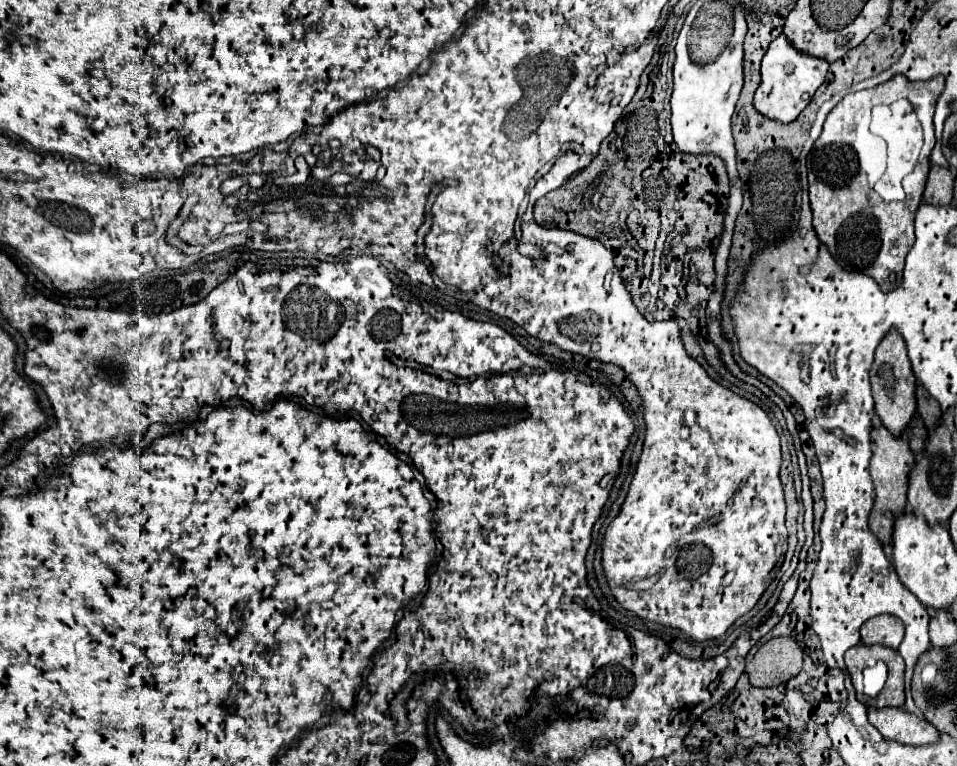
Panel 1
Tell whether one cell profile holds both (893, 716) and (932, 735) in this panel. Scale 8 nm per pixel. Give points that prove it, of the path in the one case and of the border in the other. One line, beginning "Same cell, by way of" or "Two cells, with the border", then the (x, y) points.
Same cell, by way of (915, 726)

